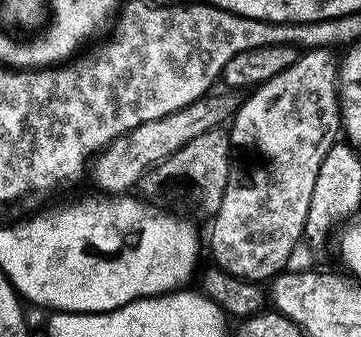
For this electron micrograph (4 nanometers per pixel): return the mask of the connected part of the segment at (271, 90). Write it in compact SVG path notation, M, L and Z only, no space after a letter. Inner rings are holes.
M307 49L292 63L292 67L288 67L284 71L280 71L280 75L276 75L272 79L268 79L263 85L257 86L249 94L250 97L241 102L237 113L234 114L228 125L228 136L231 146L242 156L242 161L235 160L233 162L230 174L228 175L228 183L224 187L224 199L220 199L220 211L216 211L210 225L210 253L214 256L213 264L223 269L226 273L238 277L242 281L250 281L257 283L266 283L278 276L287 268L286 265L290 261L290 256L294 253L298 241L303 240L306 230L306 219L308 217L308 203L312 203L312 186L316 183L316 171L320 171L320 163L324 159L324 155L328 155L328 151L336 144L340 137L340 126L342 123L342 114L338 112L338 62L333 49Z

